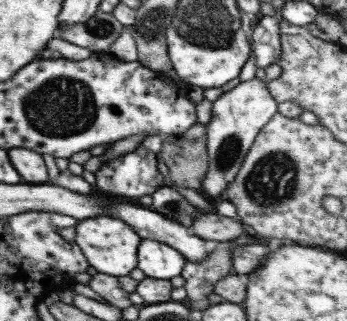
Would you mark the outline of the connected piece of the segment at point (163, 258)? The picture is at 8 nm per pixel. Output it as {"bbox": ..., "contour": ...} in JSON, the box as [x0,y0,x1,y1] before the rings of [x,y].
{"bbox":[136,240,185,280],"contour":[[[142,240],[138,248],[136,268],[148,278],[169,280],[181,274],[185,258],[166,244]]]}

